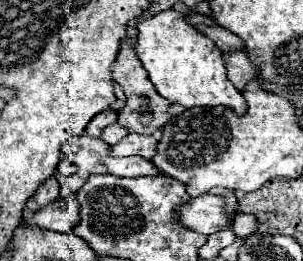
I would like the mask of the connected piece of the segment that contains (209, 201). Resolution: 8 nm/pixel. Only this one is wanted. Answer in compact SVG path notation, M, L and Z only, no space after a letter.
M211 193L189 199L189 203L183 203L181 207L177 207L175 217L185 229L191 229L203 235L217 233L229 221L223 199Z

